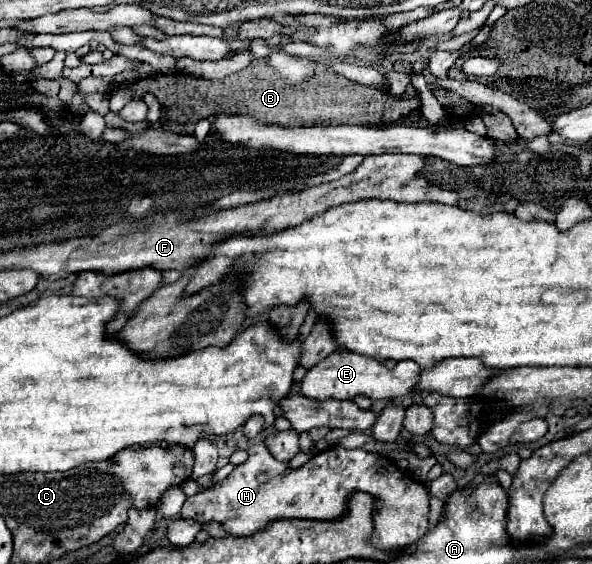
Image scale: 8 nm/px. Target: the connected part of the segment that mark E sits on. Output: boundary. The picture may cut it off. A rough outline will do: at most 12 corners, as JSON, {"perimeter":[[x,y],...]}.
{"perimeter":[[336,349],[308,369],[314,401],[410,395],[422,369]]}

